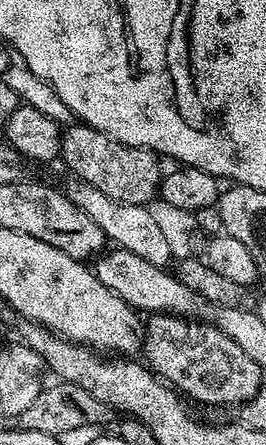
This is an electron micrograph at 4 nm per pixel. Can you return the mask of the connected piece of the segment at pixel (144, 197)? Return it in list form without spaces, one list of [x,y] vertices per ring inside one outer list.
[[[75,122],[63,132],[62,163],[67,163],[70,175],[76,180],[89,182],[89,186],[97,186],[101,194],[109,194],[117,202],[126,204],[152,203],[159,191],[161,171],[160,157],[147,148],[138,148],[117,142],[109,138],[109,134],[101,134],[101,130],[93,130],[88,124]]]

